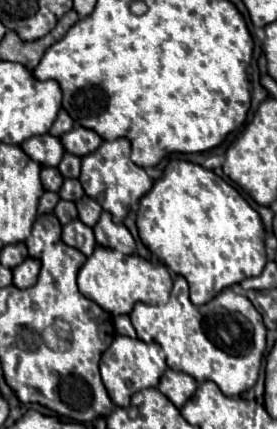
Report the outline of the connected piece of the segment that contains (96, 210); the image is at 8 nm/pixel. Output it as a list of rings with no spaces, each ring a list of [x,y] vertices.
[[[83,197],[81,203],[75,203],[75,205],[79,209],[79,221],[83,221],[89,227],[93,227],[97,223],[97,219],[99,219],[99,215],[103,211],[101,205],[93,203],[93,199],[89,199],[89,197]]]

